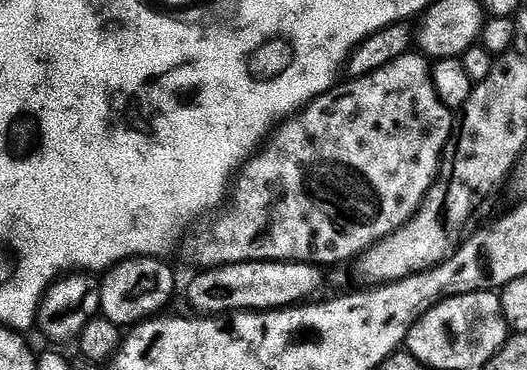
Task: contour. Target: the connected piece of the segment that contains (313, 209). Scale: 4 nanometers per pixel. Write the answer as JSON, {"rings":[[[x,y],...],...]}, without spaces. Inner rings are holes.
{"rings":[[[405,53],[393,61],[387,63],[379,73],[371,76],[370,81],[364,79],[352,79],[345,87],[337,86],[326,95],[320,95],[312,100],[303,111],[295,117],[283,120],[271,132],[268,144],[264,151],[257,150],[239,168],[231,188],[232,207],[228,207],[216,219],[212,227],[212,236],[204,239],[192,255],[200,263],[205,263],[208,269],[224,269],[229,265],[251,265],[253,263],[311,263],[313,265],[325,265],[324,263],[344,263],[347,259],[355,260],[364,252],[371,250],[376,243],[383,242],[393,233],[410,222],[420,206],[424,204],[434,184],[437,182],[444,158],[444,148],[448,146],[454,135],[454,115],[438,97],[432,80],[432,68],[429,60],[419,54]]]}

